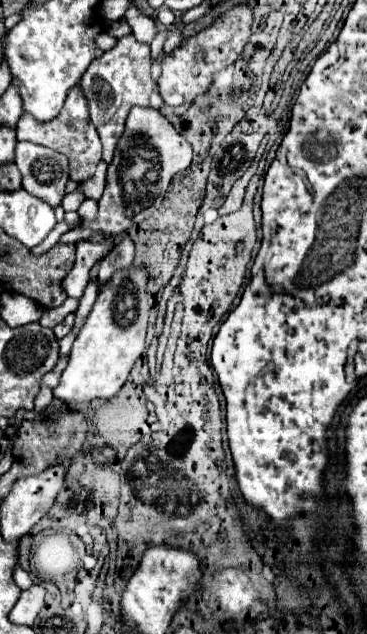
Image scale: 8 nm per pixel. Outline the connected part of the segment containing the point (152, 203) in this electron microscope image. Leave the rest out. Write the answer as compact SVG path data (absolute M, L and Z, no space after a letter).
M133 107L129 111L125 131L117 141L113 161L107 169L105 193L99 199L99 217L83 229L69 231L69 235L63 233L59 243L77 243L99 231L121 235L129 227L141 223L161 207L171 179L191 165L191 157L191 145L175 131L175 127L163 117L161 111L153 107Z

